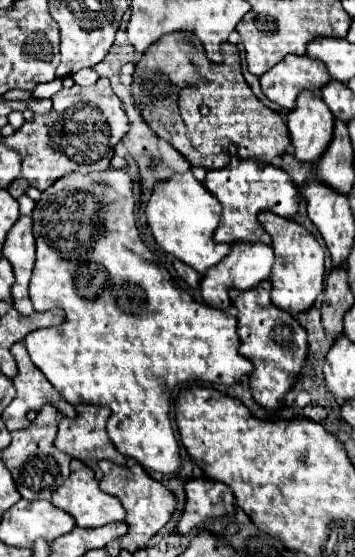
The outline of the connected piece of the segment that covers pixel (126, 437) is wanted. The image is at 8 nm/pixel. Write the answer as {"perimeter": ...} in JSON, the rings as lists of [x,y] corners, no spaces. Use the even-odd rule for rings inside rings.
{"perimeter":[[[107,169],[101,173],[95,173],[93,179],[73,179],[73,187],[63,185],[63,179],[53,183],[49,189],[43,191],[41,201],[33,209],[33,227],[35,227],[35,239],[37,239],[37,263],[33,269],[33,277],[29,283],[29,295],[33,301],[35,311],[47,311],[53,307],[65,309],[65,323],[57,327],[47,327],[47,329],[37,329],[31,331],[25,337],[25,347],[29,351],[31,361],[41,369],[41,373],[51,381],[51,385],[71,403],[93,403],[93,405],[105,405],[111,409],[109,421],[107,421],[107,433],[113,445],[125,455],[125,457],[135,457],[145,469],[151,471],[161,471],[161,473],[175,473],[179,469],[179,445],[169,421],[169,393],[175,389],[177,383],[187,381],[187,379],[207,379],[213,383],[223,383],[231,385],[239,377],[249,375],[253,365],[249,359],[239,355],[239,335],[237,335],[237,319],[229,311],[217,311],[197,299],[193,299],[187,291],[179,289],[169,271],[151,261],[150,254],[153,252],[145,246],[136,226],[136,217],[133,213],[135,199],[133,199],[133,183],[127,175],[127,169]]]}

